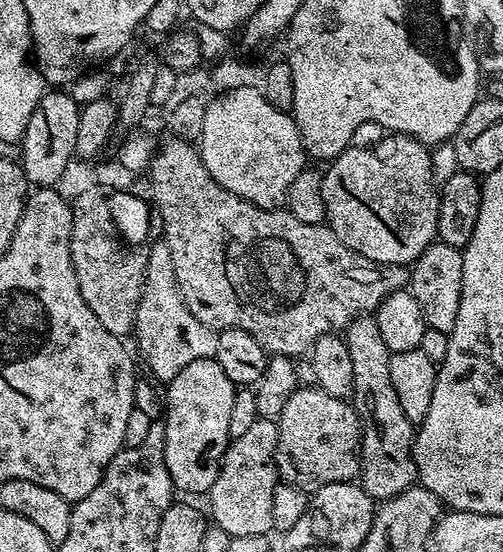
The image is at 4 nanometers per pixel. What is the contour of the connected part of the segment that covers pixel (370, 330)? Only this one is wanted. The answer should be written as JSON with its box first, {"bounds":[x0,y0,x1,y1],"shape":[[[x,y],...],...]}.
{"bounds":[343,316,417,502],"shape":[[[376,316],[356,317],[343,331],[347,351],[351,355],[353,370],[353,395],[351,404],[361,420],[361,472],[359,484],[374,502],[389,501],[395,495],[407,491],[417,481],[417,464],[413,454],[415,426],[403,415],[403,407],[399,407],[399,395],[395,395],[395,386],[391,384],[391,353],[387,343],[383,343],[383,334],[379,331]]]}

